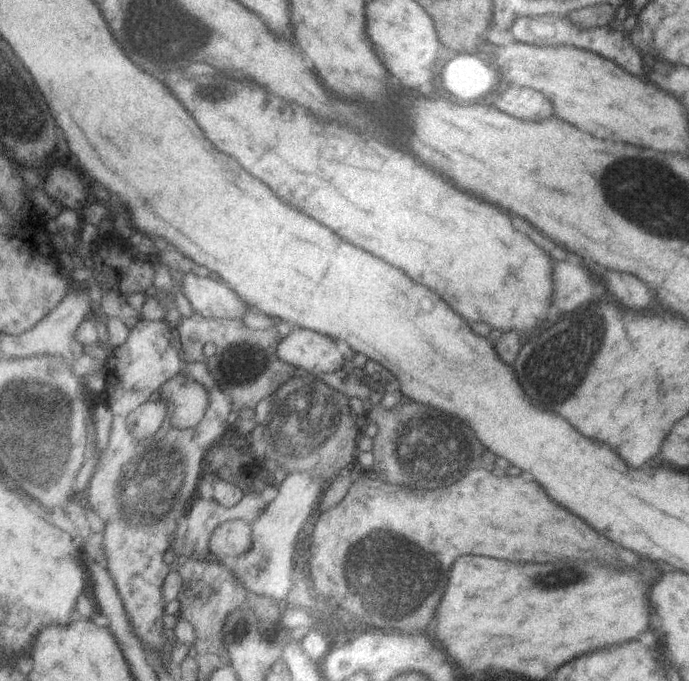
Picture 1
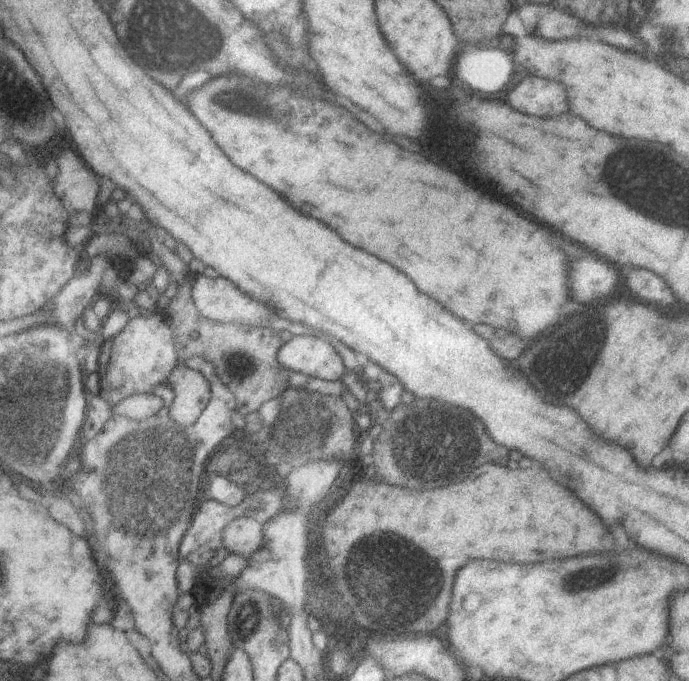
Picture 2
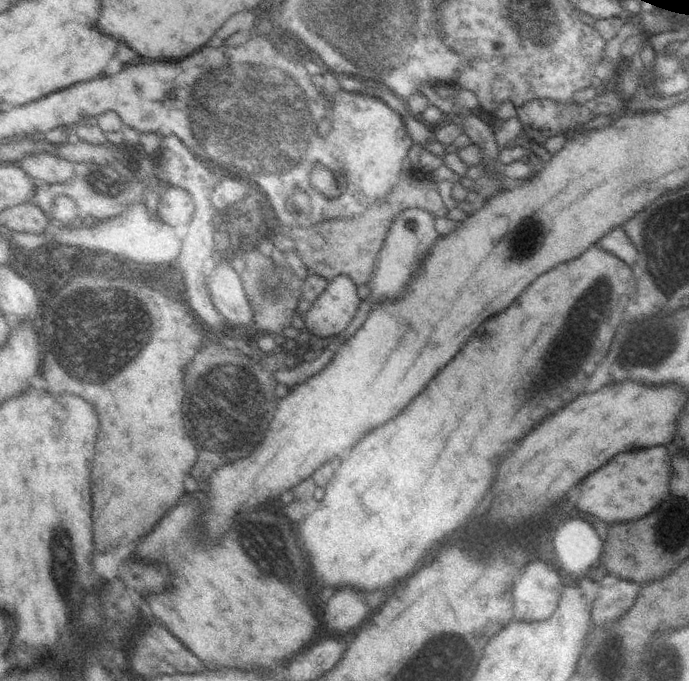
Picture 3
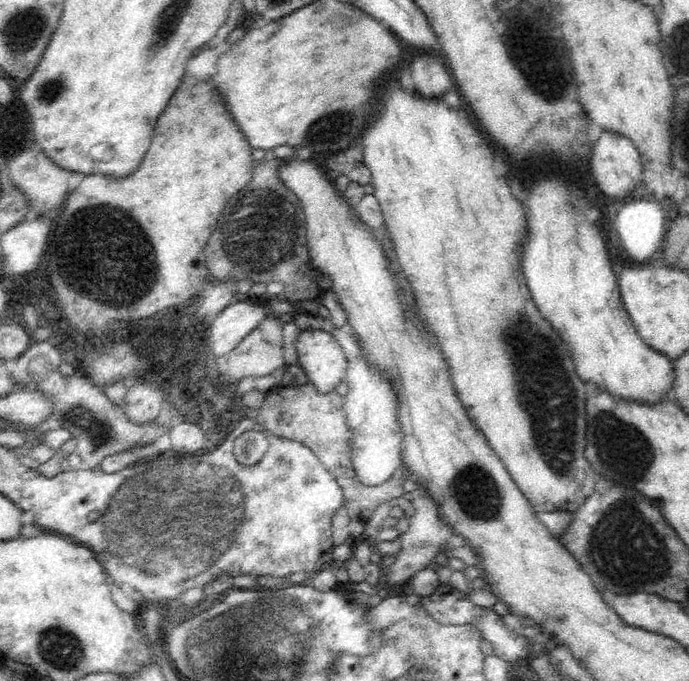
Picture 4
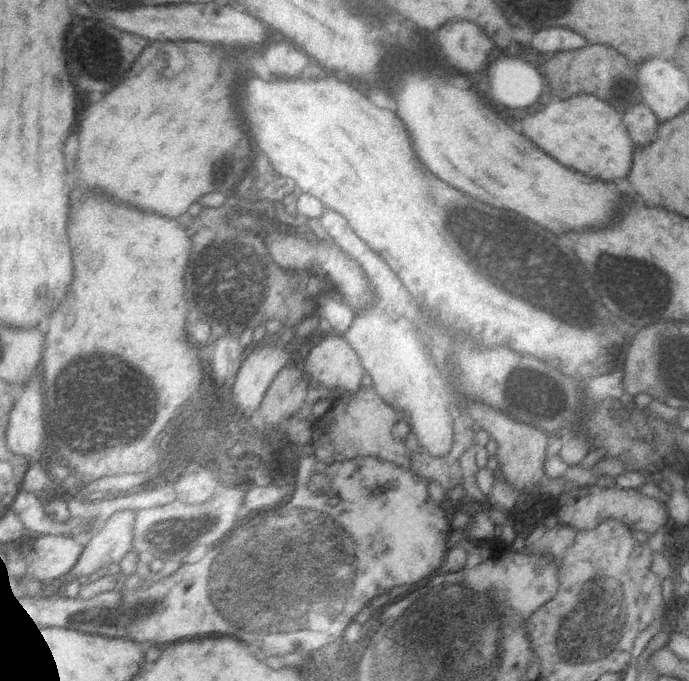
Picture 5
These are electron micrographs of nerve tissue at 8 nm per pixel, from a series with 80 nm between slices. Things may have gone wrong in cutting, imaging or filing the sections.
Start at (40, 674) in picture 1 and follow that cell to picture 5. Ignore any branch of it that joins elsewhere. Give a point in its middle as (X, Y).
(71, 678)

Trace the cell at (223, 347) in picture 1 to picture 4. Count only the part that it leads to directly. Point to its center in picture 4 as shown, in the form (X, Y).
(316, 419)

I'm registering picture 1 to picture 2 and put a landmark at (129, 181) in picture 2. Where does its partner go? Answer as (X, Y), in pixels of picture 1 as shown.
(124, 182)

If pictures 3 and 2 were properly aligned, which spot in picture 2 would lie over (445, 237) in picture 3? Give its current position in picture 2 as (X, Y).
(222, 265)

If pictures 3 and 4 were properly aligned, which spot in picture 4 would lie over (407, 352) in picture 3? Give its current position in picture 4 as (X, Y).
(408, 353)

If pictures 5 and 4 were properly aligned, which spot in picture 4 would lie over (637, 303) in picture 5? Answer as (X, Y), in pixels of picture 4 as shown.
(611, 465)

